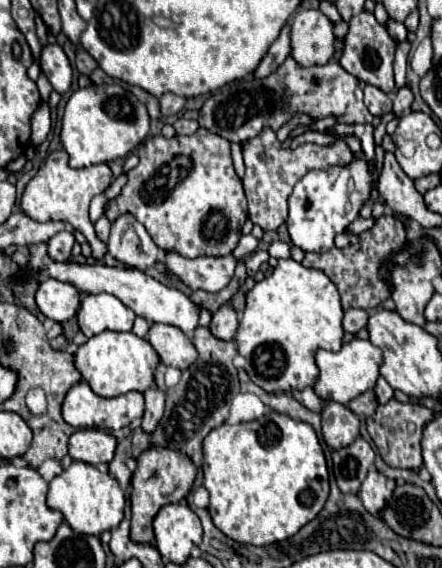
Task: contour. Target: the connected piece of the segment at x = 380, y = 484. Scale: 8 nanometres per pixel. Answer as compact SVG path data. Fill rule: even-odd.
M375 466L369 468L369 474L363 480L361 490L359 490L359 498L365 504L367 512L373 514L373 516L377 516L387 506L387 502L391 500L391 496L393 494L391 494L391 490L387 486L387 478Z

